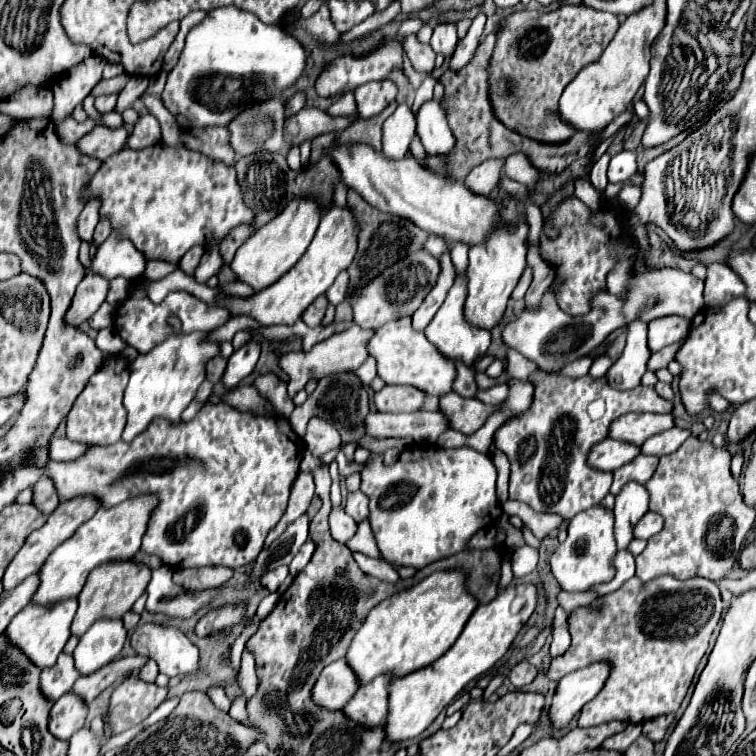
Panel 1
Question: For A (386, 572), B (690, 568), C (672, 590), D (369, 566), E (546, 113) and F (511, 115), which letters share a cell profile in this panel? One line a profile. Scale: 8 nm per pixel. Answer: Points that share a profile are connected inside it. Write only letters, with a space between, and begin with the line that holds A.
A D
B
C
E F

